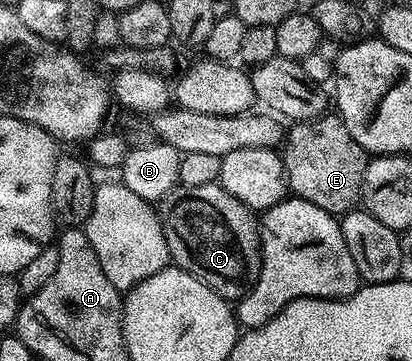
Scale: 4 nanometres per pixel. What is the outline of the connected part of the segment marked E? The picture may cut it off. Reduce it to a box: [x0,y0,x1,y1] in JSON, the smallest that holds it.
[283,112,370,216]

